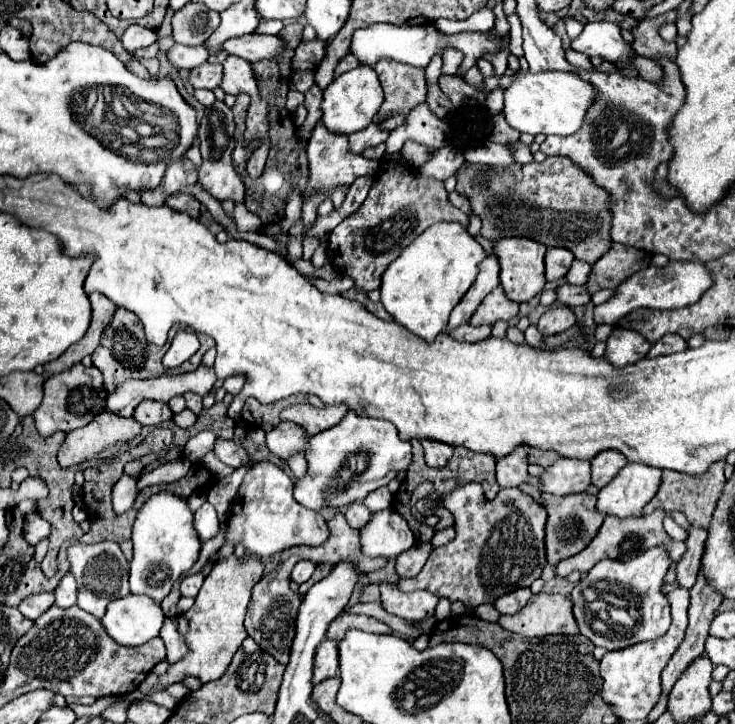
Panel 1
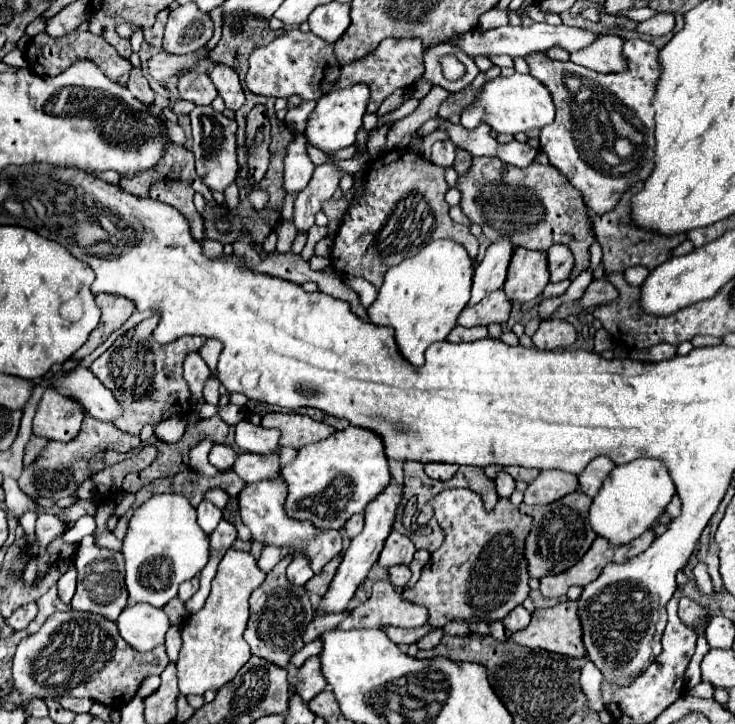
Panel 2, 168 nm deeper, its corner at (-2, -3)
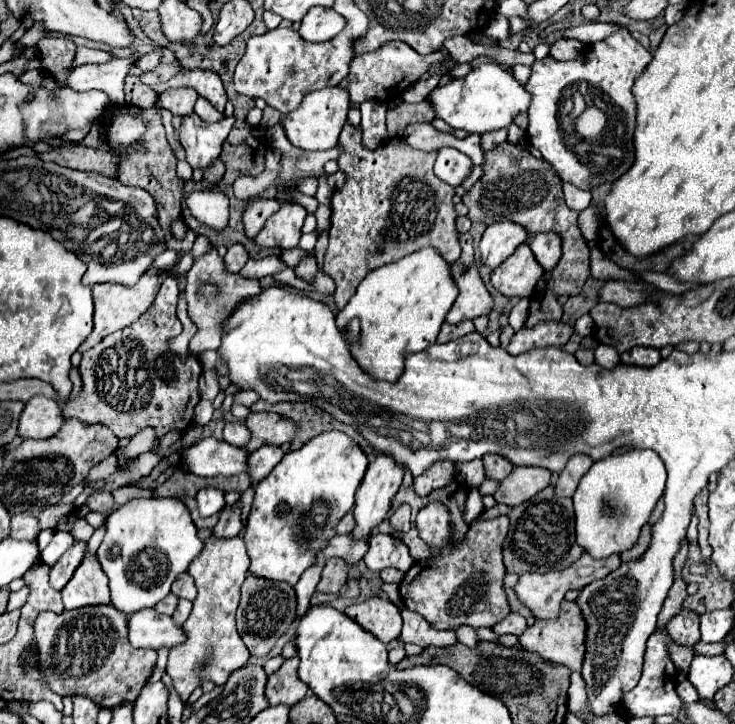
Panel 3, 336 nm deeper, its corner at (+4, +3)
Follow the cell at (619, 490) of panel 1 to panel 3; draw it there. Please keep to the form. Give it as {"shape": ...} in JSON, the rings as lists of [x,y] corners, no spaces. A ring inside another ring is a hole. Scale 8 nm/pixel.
{"shape":[[[629,450],[595,462],[581,478],[573,494],[577,544],[595,560],[621,554],[637,544],[641,528],[647,524],[667,482],[661,458],[651,450]]]}

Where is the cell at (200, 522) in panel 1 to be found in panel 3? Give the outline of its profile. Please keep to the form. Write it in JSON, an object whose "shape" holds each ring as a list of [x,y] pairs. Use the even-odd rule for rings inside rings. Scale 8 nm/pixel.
{"shape":[[[205,488],[201,490],[195,498],[197,498],[197,508],[199,508],[199,514],[203,518],[209,518],[213,514],[217,514],[223,506],[225,506],[225,492],[219,490],[219,488]]]}

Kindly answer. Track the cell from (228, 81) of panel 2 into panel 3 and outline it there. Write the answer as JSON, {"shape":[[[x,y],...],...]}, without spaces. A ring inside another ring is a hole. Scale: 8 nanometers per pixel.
{"shape":[[[189,70],[189,74],[175,74],[171,80],[151,86],[151,90],[159,96],[169,88],[183,88],[183,86],[193,88],[199,96],[207,98],[219,112],[223,112],[227,94],[225,94],[221,78],[209,70]]]}

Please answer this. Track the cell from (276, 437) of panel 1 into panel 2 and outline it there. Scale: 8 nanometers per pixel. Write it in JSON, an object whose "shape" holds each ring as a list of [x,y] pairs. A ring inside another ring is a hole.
{"shape":[[[241,420],[237,426],[235,426],[235,442],[239,448],[247,450],[247,452],[255,452],[255,454],[271,454],[271,452],[277,452],[281,446],[279,446],[279,438],[281,438],[281,432],[271,428],[261,428],[261,426],[253,426],[251,422],[245,422]]]}

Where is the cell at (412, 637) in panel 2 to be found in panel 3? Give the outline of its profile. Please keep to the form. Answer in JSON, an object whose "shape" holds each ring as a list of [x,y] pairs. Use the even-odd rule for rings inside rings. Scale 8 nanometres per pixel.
{"shape":[[[406,607],[401,609],[403,617],[403,627],[401,630],[401,640],[403,642],[411,642],[411,644],[419,644],[421,648],[447,648],[457,644],[457,634],[455,632],[445,632],[445,630],[433,630],[433,626],[429,626],[419,614],[413,614]]]}

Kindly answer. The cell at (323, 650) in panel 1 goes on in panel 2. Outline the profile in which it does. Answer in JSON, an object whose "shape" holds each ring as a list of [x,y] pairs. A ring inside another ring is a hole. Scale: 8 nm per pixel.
{"shape":[[[311,656],[295,676],[291,676],[293,688],[299,692],[299,696],[309,702],[319,692],[323,692],[329,684],[321,672],[321,656]]]}

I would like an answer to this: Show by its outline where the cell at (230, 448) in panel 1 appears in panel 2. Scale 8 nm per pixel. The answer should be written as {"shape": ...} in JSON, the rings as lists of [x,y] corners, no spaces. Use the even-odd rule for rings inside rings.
{"shape":[[[243,452],[237,456],[237,460],[233,464],[233,472],[245,482],[257,482],[257,480],[277,476],[281,472],[279,456],[277,454],[263,456],[263,454]]]}

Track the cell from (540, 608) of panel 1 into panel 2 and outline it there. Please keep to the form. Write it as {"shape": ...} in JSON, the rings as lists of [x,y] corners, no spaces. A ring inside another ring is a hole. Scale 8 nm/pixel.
{"shape":[[[559,602],[553,608],[537,608],[531,616],[531,622],[527,628],[517,630],[509,636],[511,642],[527,646],[531,650],[547,650],[547,652],[557,652],[557,654],[565,654],[571,658],[579,658],[585,656],[585,646],[581,640],[581,622],[577,616],[577,602]]]}

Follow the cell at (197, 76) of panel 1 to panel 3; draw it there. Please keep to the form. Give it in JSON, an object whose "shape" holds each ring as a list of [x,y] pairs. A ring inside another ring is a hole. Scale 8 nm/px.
{"shape":[[[177,88],[177,90],[167,90],[165,94],[159,96],[159,106],[169,110],[173,116],[189,116],[193,114],[193,104],[197,100],[197,94],[189,88]]]}

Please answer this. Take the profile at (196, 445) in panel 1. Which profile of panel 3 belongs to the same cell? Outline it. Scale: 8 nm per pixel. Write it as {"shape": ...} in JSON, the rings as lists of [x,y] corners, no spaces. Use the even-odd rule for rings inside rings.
{"shape":[[[203,438],[183,450],[181,466],[197,476],[235,476],[247,472],[247,450],[227,446],[223,440]]]}

